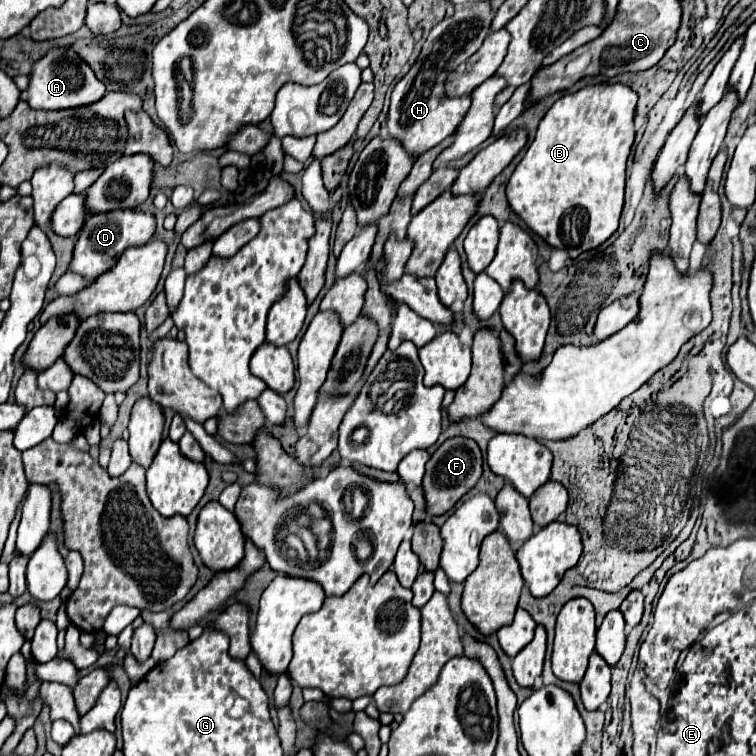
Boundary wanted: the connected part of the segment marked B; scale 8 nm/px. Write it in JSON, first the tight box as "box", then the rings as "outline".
{"box":[506,85,638,259],"outline":[[[590,85],[560,97],[538,125],[536,137],[514,169],[506,197],[510,209],[550,247],[564,249],[570,259],[598,249],[616,229],[624,205],[624,169],[634,143],[634,109],[638,95],[628,85]]]}

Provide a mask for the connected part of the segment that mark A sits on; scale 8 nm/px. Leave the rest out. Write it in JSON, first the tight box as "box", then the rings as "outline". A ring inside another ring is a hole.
{"box":[28,49,106,111],"outline":[[[52,49],[48,51],[48,55],[34,63],[28,87],[28,105],[33,109],[46,111],[74,109],[100,101],[104,93],[106,93],[104,83],[96,79],[92,69],[84,61],[80,61],[72,49]],[[58,51],[62,51],[62,55],[58,55]]]}

